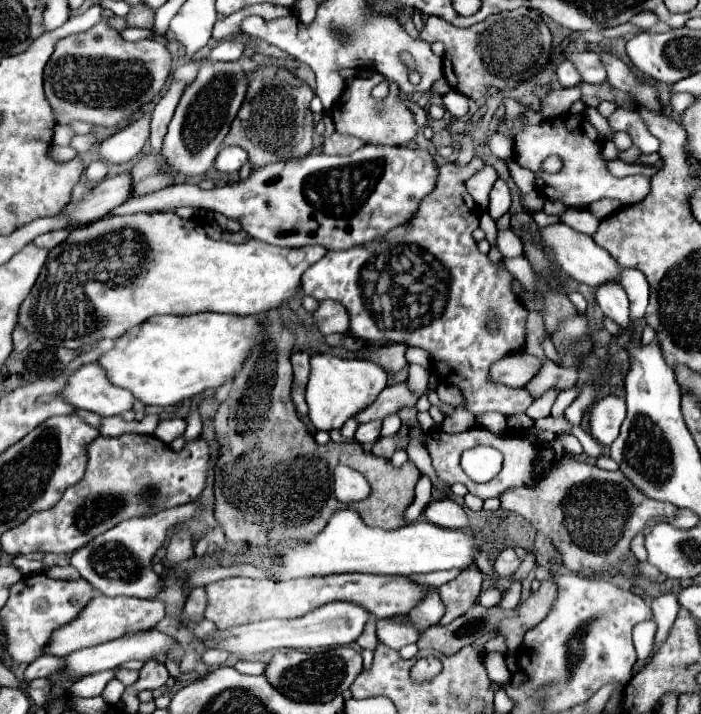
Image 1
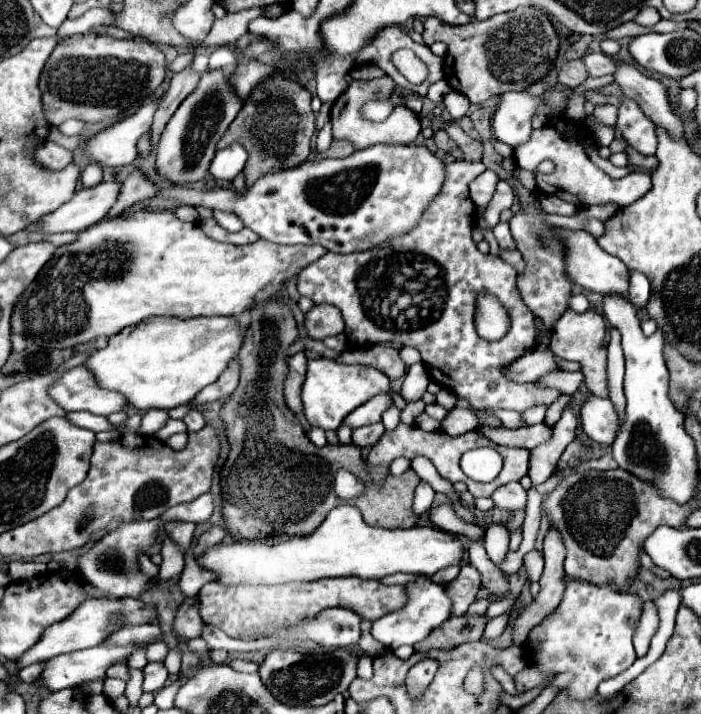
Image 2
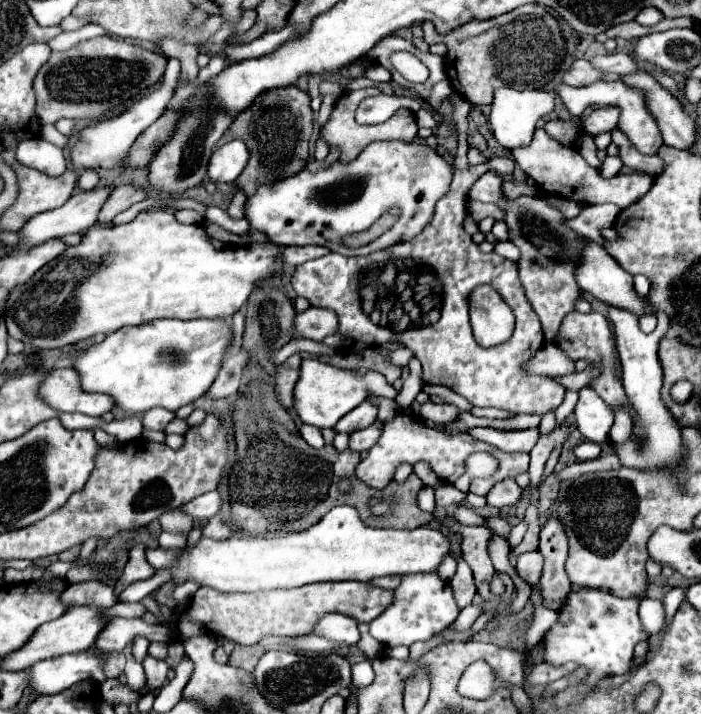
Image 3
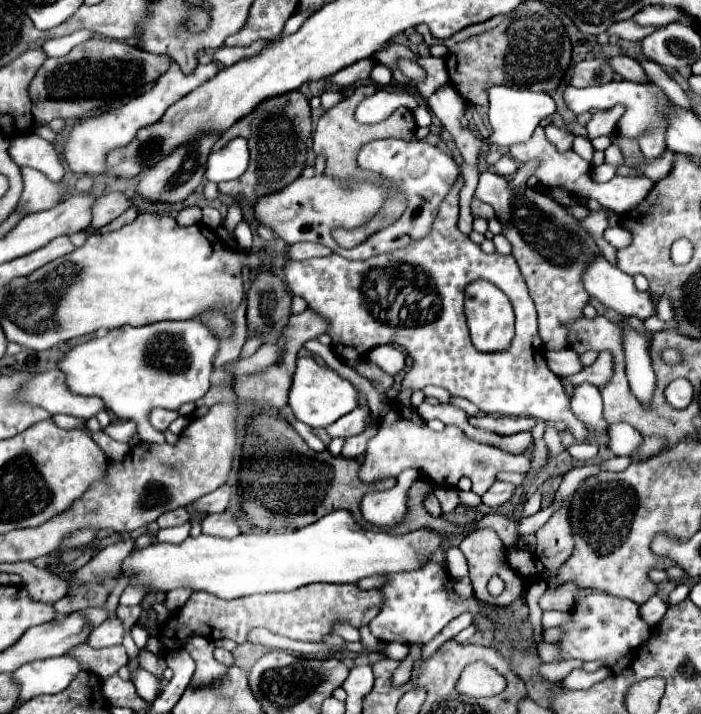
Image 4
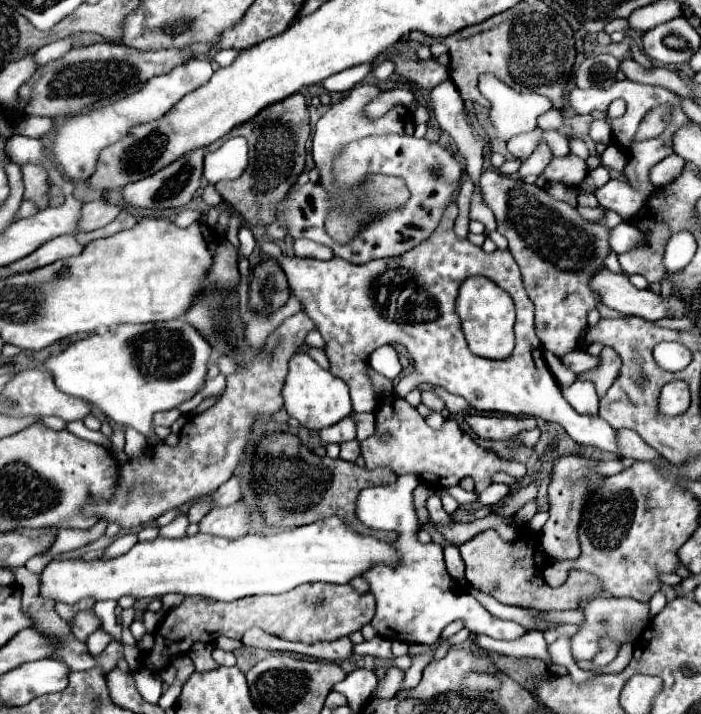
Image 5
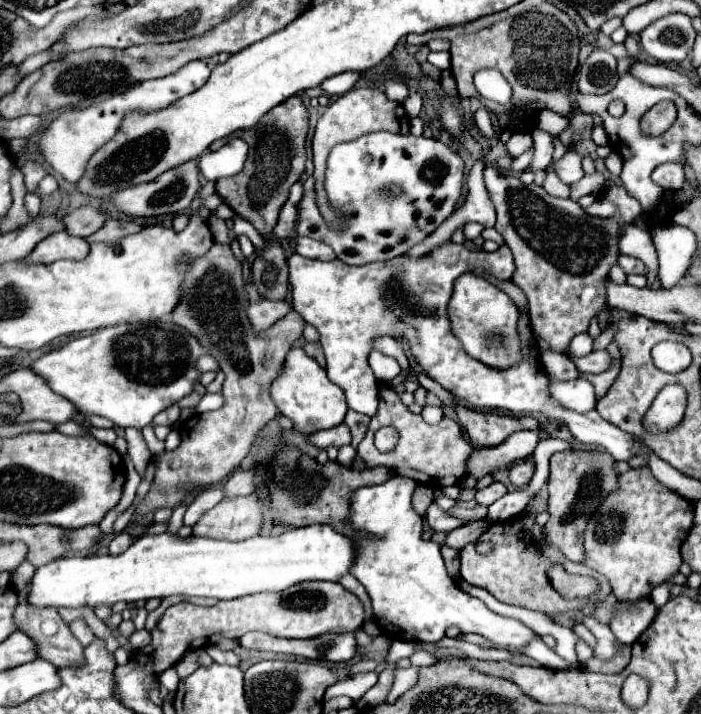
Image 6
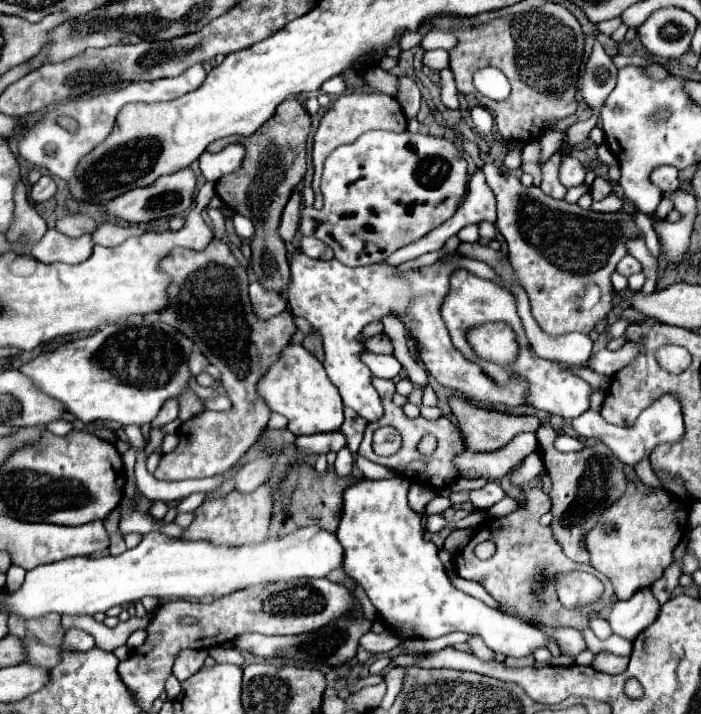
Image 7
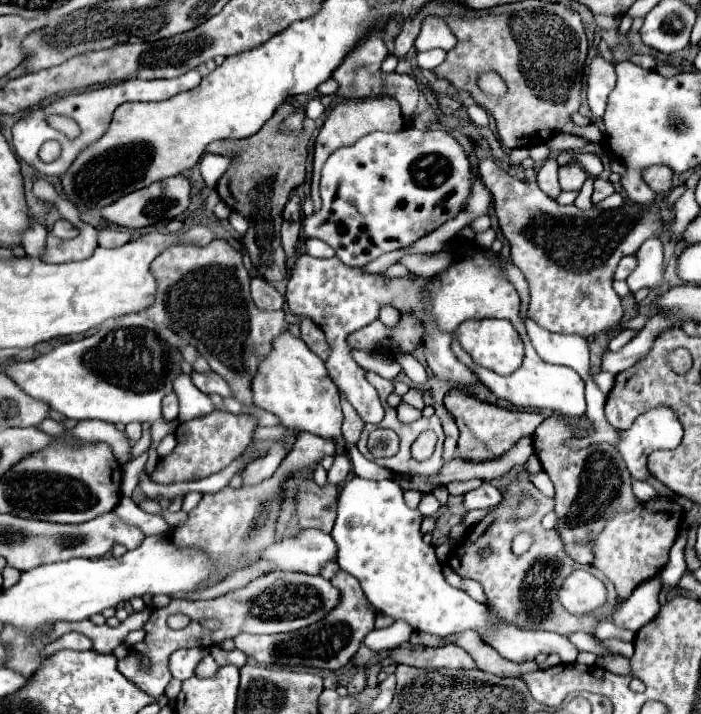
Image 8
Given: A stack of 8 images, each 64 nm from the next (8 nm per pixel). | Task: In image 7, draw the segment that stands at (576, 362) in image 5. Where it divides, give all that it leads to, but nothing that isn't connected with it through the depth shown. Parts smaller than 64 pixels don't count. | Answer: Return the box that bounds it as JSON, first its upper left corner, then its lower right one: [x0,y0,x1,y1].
[586,342,642,376]

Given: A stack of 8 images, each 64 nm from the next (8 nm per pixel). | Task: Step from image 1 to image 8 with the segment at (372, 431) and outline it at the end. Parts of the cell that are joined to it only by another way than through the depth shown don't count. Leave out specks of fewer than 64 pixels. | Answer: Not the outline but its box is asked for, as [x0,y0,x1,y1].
[328,454,350,484]

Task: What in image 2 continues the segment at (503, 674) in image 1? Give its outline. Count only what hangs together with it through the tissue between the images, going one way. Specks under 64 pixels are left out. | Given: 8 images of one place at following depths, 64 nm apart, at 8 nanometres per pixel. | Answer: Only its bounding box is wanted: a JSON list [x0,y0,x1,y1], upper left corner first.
[492,668,520,696]

